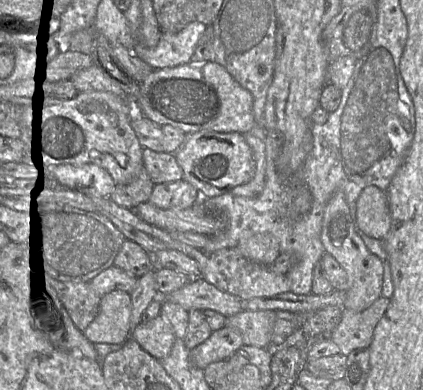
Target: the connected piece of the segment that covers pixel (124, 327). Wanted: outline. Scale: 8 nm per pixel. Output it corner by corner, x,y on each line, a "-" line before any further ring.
114,289
101,296
94,320
85,330
93,343
123,344
131,335
131,293

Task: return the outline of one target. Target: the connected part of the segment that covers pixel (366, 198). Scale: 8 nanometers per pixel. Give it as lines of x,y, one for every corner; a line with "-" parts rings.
367,186
356,203
356,225
365,235
384,240
391,228
387,193
376,186

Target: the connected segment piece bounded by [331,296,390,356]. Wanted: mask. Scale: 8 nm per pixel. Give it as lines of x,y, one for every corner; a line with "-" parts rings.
379,297
363,311
344,308
340,323
331,334
331,339
347,356
356,349
369,349
374,330
390,305
390,299

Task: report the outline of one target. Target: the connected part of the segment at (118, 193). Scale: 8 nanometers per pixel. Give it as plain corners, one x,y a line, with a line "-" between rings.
145,168
128,184
116,184
109,196
118,206
133,209
141,203
149,201
154,183

